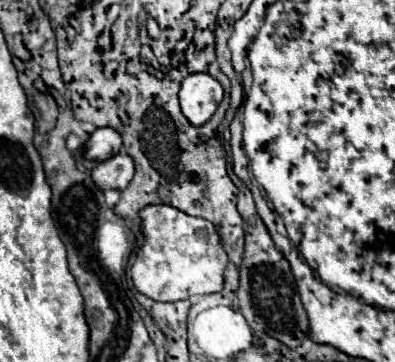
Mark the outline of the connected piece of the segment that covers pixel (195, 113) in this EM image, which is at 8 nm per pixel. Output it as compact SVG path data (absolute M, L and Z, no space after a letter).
M193 73L181 83L179 91L181 111L195 127L205 125L213 117L221 99L223 99L223 89L219 81L215 81L207 73Z

